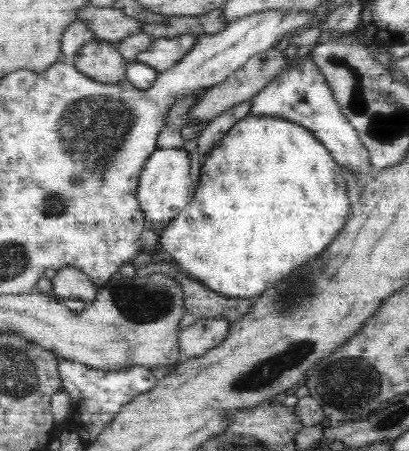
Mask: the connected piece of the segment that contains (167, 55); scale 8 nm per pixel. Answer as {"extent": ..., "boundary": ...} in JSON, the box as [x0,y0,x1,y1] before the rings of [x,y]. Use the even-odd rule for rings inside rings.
{"extent":[134,34,199,73],"boundary":[[[180,34],[174,38],[158,38],[153,40],[152,46],[148,50],[138,53],[134,61],[147,64],[159,73],[164,72],[182,60],[199,38],[198,34]]]}

